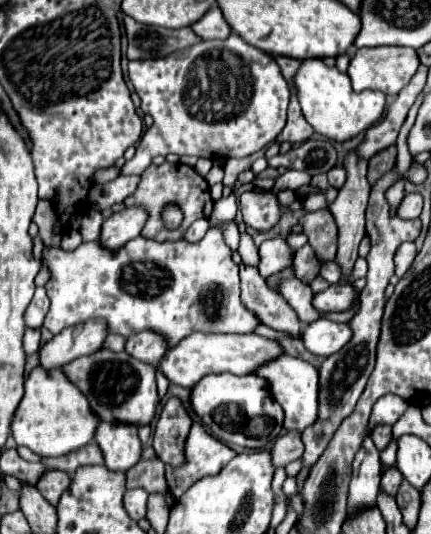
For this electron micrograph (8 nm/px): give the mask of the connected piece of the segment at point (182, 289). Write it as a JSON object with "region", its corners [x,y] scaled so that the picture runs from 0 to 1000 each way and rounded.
{"region":[[[543,363],[529,367],[529,371],[510,371],[510,375],[497,380],[494,395],[487,404],[487,427],[478,434],[478,442],[455,453],[455,457],[441,457],[441,453],[427,453],[427,449],[413,449],[413,453],[362,453],[362,449],[343,449],[343,446],[311,446],[302,453],[292,453],[283,464],[274,468],[246,468],[241,461],[232,461],[232,453],[204,453],[204,457],[186,457],[172,472],[148,472],[144,464],[135,461],[102,461],[102,472],[97,472],[97,498],[116,502],[116,536],[107,536],[107,547],[111,547],[111,558],[116,558],[116,581],[102,596],[102,614],[111,614],[121,625],[135,625],[144,622],[148,614],[158,610],[172,610],[172,607],[186,607],[186,603],[200,603],[200,599],[218,599],[218,596],[241,596],[255,610],[260,622],[269,625],[316,625],[316,622],[329,622],[329,618],[357,618],[357,622],[371,622],[381,625],[390,637],[394,637],[394,648],[408,648],[422,633],[432,633],[436,625],[455,622],[455,618],[469,618],[469,622],[529,622],[529,625],[575,625],[575,622],[589,622],[589,592],[561,573],[557,566],[557,517],[552,517],[552,494],[538,491],[538,468],[534,461],[520,453],[520,442],[515,442],[515,431],[506,419],[520,419],[524,412],[543,412],[548,408],[548,397],[552,397],[552,382]]]}

